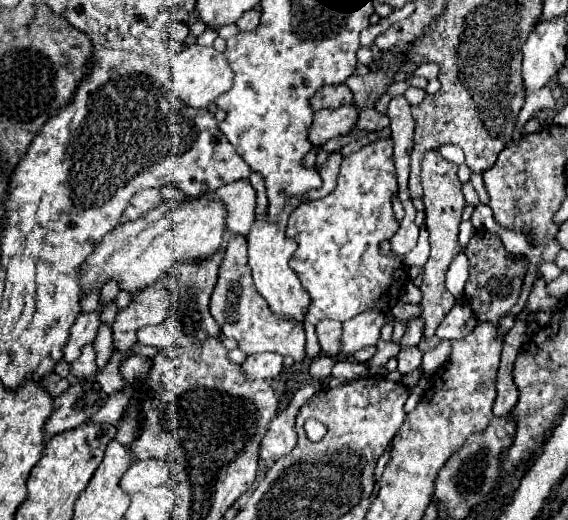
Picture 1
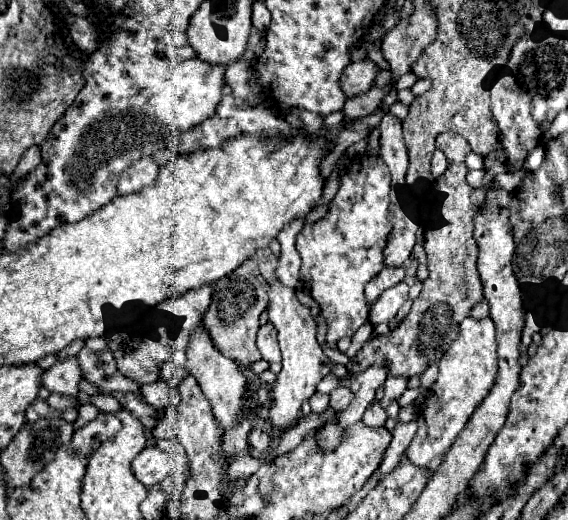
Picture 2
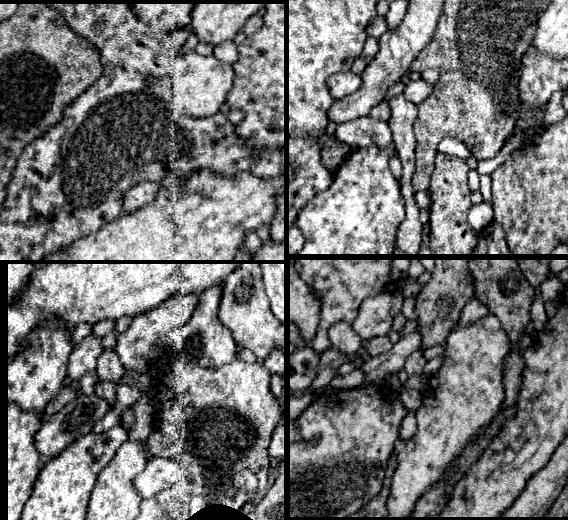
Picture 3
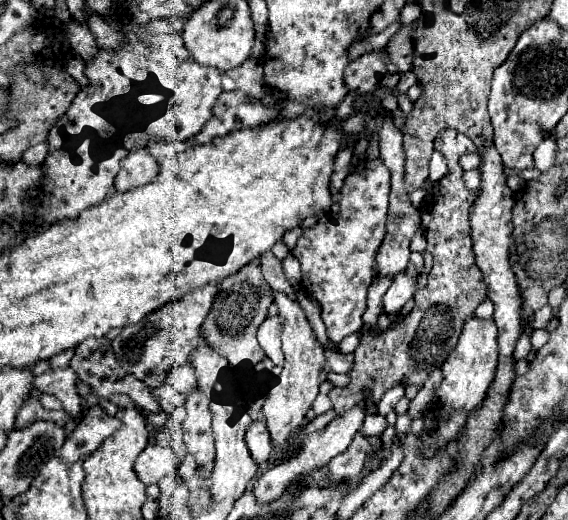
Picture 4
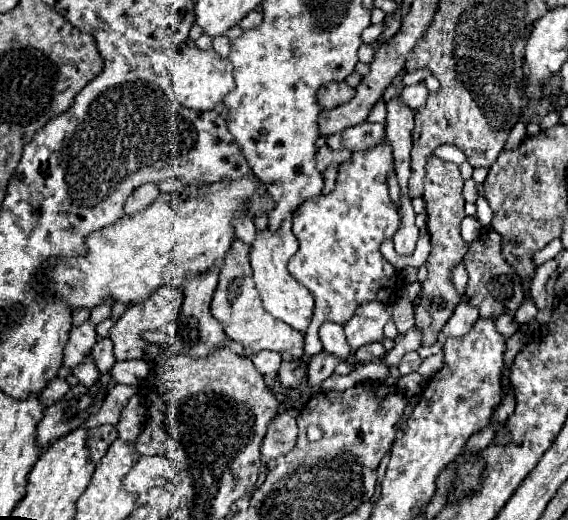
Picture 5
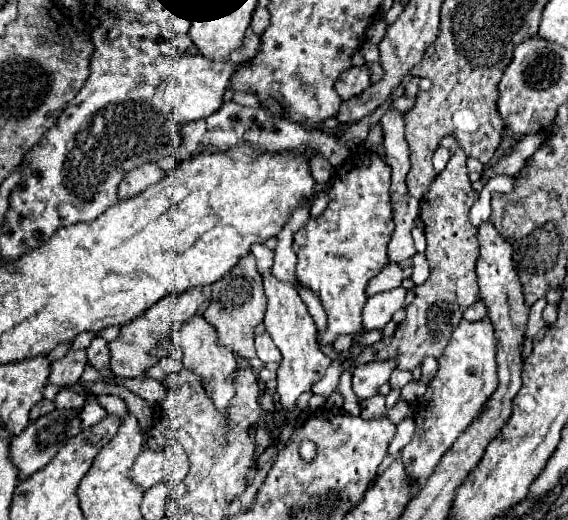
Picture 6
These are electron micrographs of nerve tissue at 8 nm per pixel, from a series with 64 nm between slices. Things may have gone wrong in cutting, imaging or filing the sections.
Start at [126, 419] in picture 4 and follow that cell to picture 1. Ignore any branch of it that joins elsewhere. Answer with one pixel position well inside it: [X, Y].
[104, 504]

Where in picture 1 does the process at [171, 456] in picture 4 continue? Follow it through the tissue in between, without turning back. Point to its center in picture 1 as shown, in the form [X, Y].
[146, 474]

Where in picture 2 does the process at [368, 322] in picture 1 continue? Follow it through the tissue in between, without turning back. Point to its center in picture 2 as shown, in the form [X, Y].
[390, 301]

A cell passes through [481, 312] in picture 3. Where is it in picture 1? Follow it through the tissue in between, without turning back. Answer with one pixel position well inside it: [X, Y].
[462, 321]

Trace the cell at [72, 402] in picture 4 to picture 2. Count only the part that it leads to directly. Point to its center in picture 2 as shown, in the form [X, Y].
[64, 378]

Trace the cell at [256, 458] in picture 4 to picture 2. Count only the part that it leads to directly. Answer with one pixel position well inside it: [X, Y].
[260, 441]

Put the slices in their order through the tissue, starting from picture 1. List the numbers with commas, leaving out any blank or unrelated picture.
1, 5, 3, 6, 2, 4

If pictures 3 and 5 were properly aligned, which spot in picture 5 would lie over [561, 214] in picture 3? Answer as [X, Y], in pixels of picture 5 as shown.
[556, 221]

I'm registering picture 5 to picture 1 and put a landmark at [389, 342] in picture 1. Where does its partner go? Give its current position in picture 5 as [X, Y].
[389, 342]

